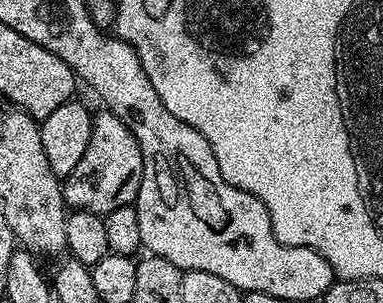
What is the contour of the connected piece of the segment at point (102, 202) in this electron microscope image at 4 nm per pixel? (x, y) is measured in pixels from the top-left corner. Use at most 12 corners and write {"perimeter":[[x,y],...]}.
{"perimeter":[[102,109],[66,207],[102,216],[136,203],[143,152]]}

